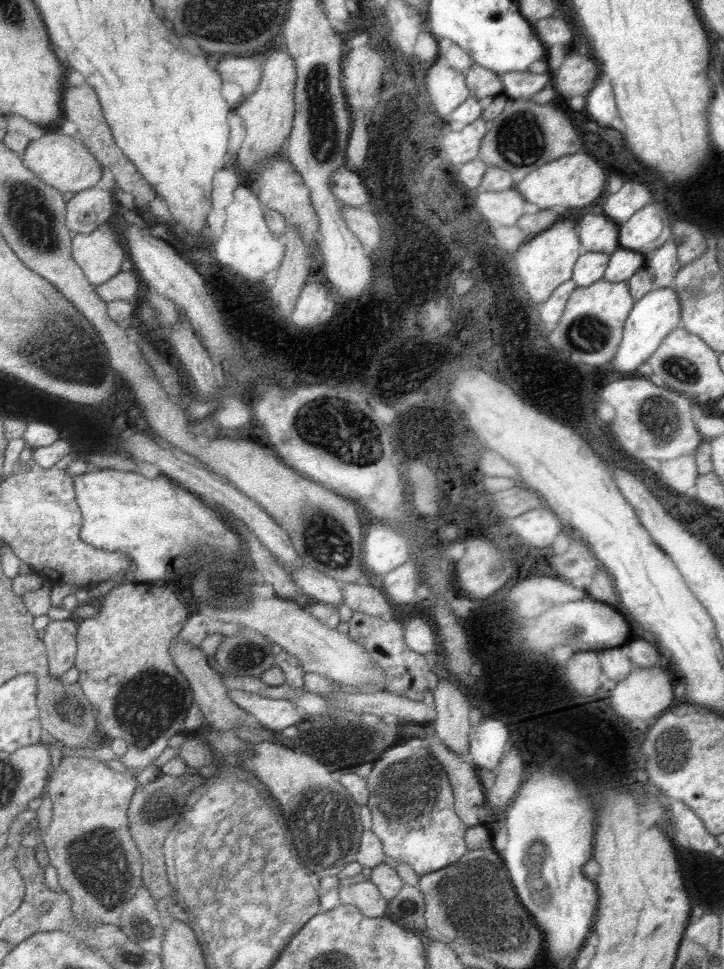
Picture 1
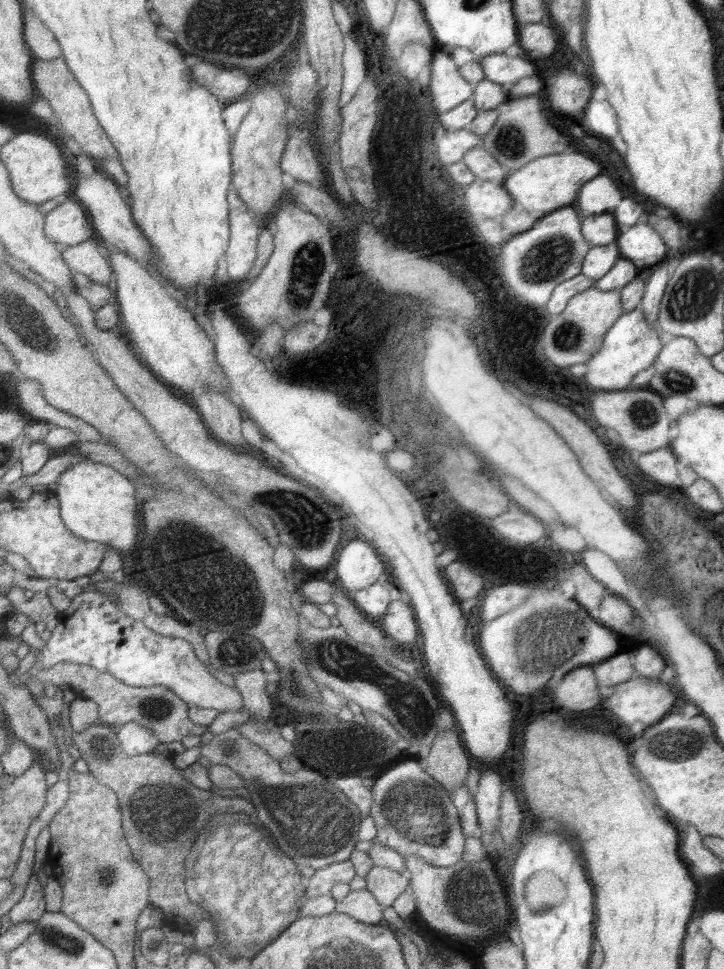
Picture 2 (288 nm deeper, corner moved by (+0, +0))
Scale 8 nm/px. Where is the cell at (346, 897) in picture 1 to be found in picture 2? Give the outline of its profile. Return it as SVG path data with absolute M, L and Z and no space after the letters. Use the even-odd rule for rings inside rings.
M365 888L365 890L351 890L337 906L335 914L345 914L353 918L355 922L367 924L367 926L381 926L383 924L383 910L377 902L375 896Z

